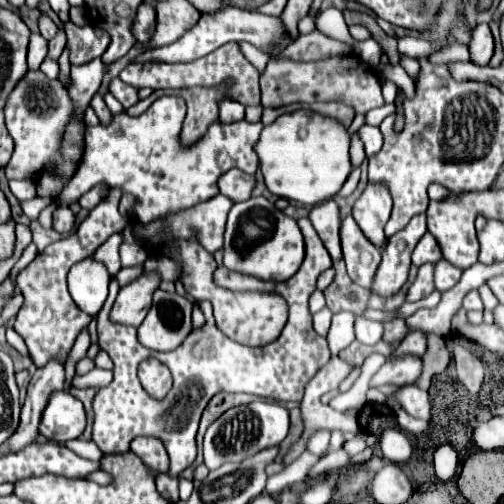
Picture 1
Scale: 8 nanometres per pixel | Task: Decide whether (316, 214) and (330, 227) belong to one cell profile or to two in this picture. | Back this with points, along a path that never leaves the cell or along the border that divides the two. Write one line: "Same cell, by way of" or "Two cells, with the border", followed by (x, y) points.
Same cell, by way of (328, 217)

